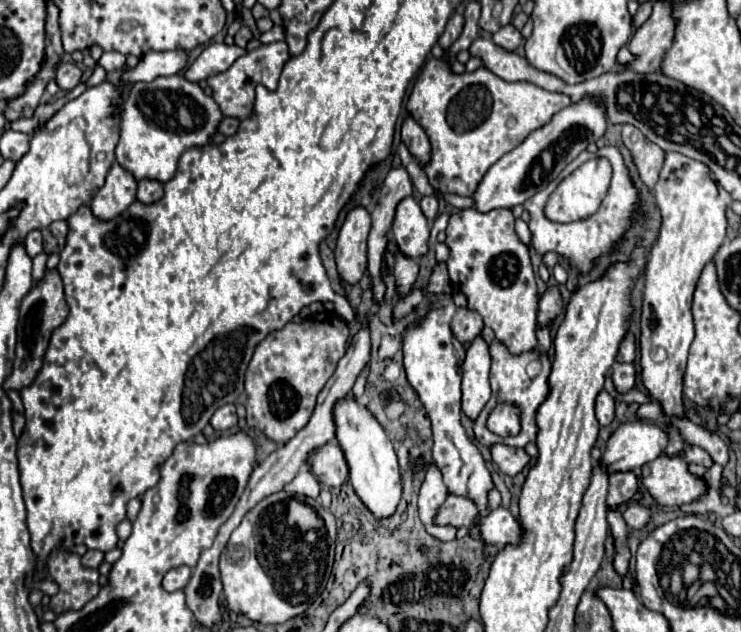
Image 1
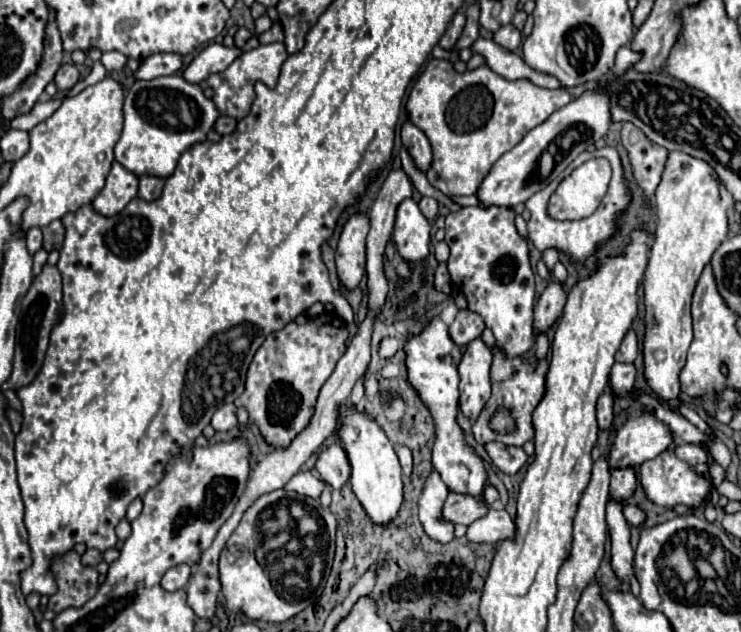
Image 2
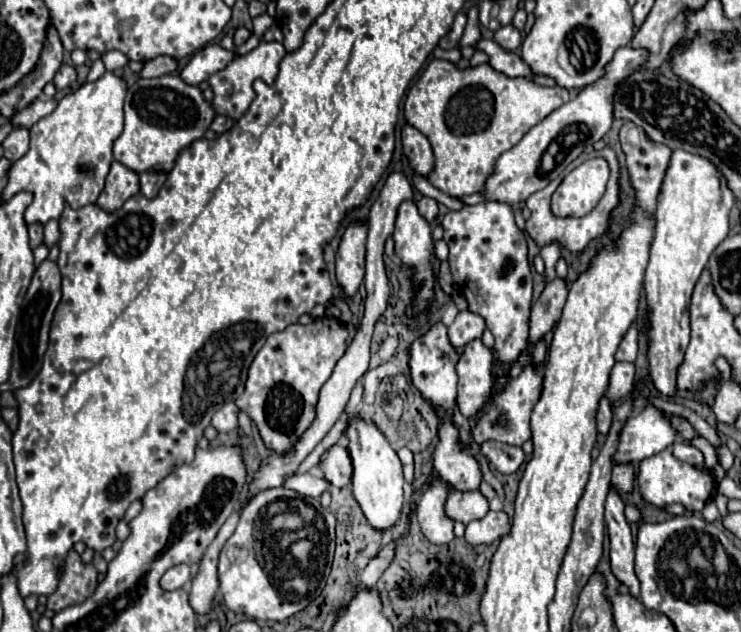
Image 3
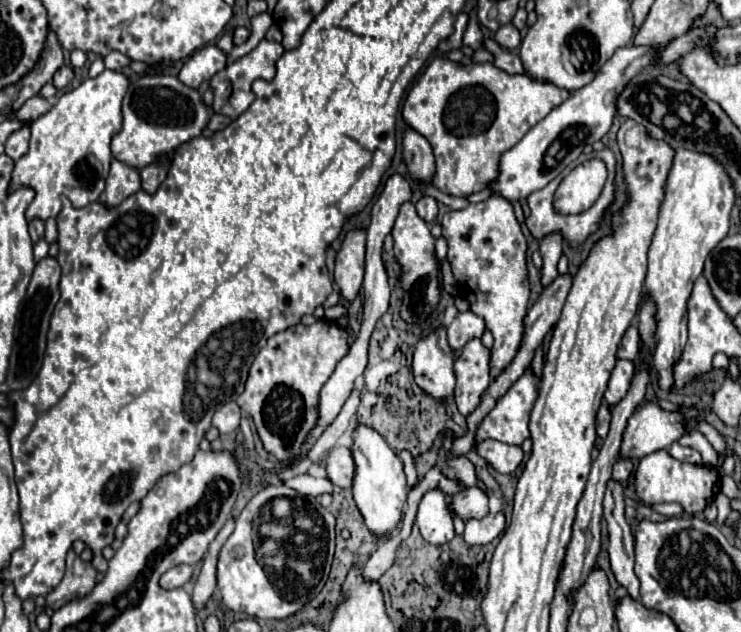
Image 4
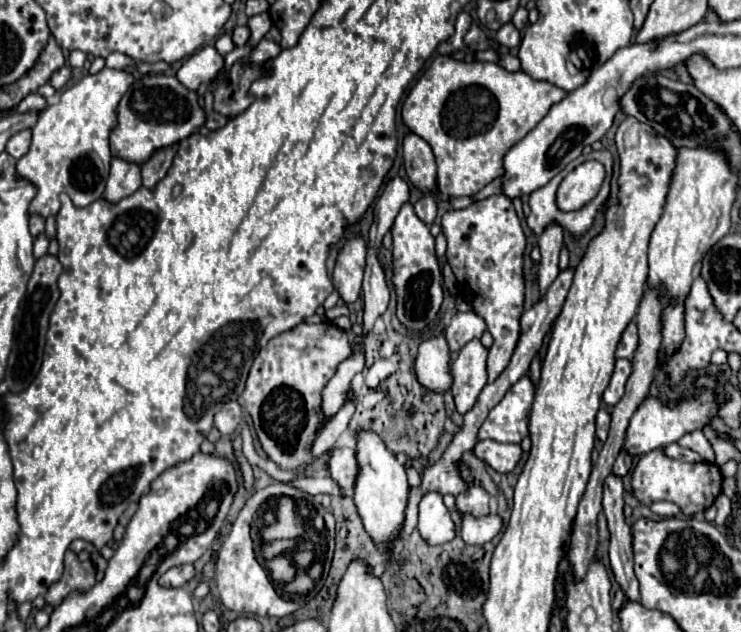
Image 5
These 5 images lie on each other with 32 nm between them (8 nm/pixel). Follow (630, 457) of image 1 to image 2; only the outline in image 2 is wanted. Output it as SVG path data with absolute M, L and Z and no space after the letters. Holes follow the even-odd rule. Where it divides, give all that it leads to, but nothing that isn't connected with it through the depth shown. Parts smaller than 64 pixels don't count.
M650 414L628 418L612 438L606 460L610 470L638 468L646 460L662 454L672 442L672 432L666 424L654 420Z

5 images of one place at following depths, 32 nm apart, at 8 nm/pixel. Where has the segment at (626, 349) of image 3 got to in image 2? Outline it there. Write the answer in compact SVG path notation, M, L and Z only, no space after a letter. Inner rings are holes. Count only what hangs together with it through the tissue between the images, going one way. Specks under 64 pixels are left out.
M630 330L630 332L626 334L626 338L622 340L622 344L620 344L620 350L618 350L618 354L616 354L616 360L618 360L618 362L634 362L636 352L638 352L638 338L636 338L636 334Z

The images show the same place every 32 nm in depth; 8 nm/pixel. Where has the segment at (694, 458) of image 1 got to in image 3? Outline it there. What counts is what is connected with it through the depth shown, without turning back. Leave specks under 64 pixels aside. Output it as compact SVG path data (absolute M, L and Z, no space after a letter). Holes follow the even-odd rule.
M674 442L674 444L672 444L672 452L674 452L674 456L676 456L678 460L684 460L684 462L688 462L688 464L692 464L692 466L704 464L704 454L702 454L696 446L692 446L692 444Z

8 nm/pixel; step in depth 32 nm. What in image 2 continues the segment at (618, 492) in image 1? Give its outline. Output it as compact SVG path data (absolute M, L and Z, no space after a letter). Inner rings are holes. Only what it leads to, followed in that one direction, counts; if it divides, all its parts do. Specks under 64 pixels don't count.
M632 468L612 470L610 476L610 500L612 502L626 502L636 490L636 472Z

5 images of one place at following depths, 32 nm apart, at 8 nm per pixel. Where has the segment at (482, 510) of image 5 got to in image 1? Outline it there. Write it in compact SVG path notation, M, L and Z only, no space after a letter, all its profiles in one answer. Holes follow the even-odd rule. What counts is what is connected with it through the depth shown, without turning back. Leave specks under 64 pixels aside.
M448 496L434 516L436 526L472 526L472 516L476 516L476 506L472 500L460 500L460 496Z

